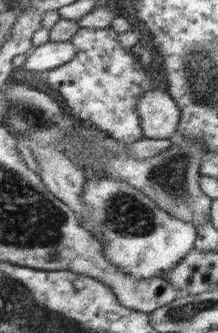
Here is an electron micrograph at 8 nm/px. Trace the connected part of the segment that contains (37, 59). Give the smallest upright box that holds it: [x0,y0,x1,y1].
[24,40,78,72]

